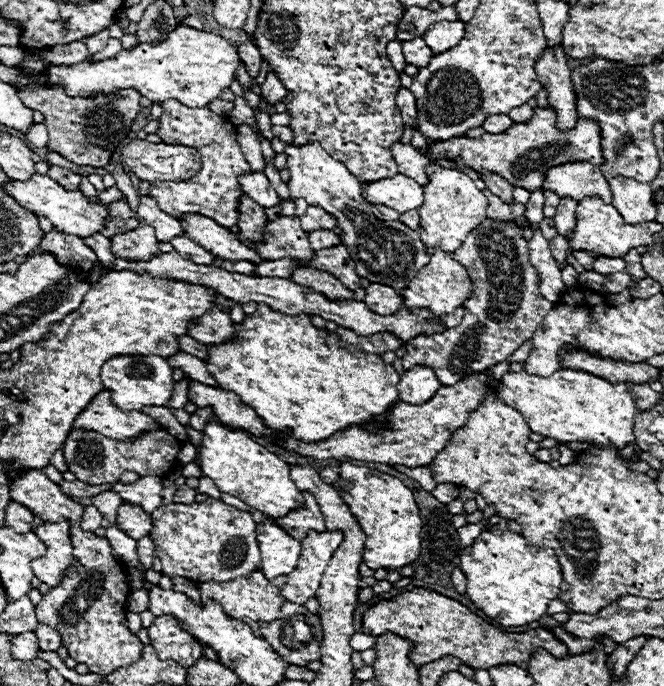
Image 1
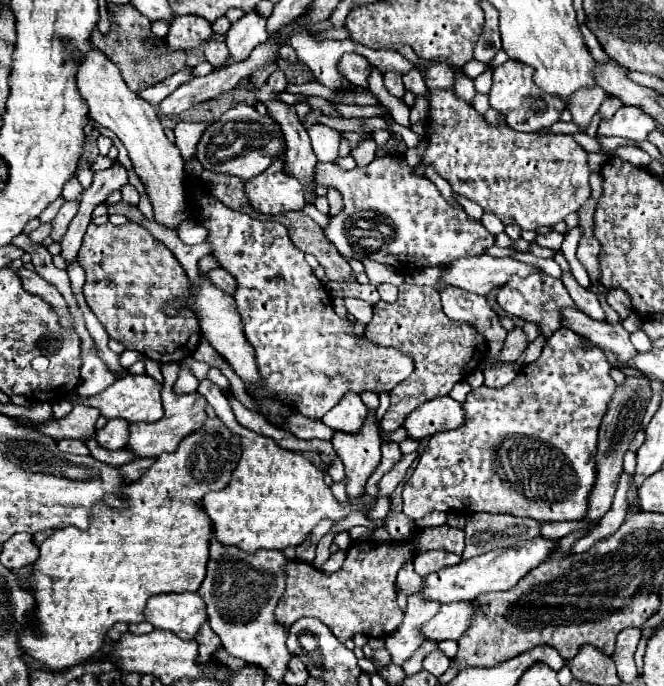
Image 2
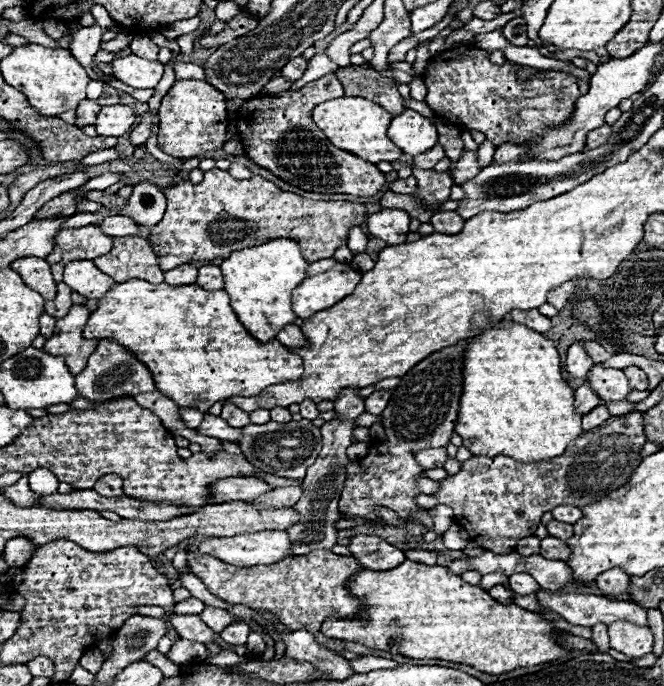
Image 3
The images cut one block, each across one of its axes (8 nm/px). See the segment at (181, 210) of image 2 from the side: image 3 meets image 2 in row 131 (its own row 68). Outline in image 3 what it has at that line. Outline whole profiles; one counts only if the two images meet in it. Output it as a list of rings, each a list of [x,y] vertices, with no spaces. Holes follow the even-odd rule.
[[[124,56],[118,60],[110,62],[112,66],[112,76],[132,88],[154,88],[162,74],[164,74],[164,64],[162,62],[150,62],[140,56]]]

